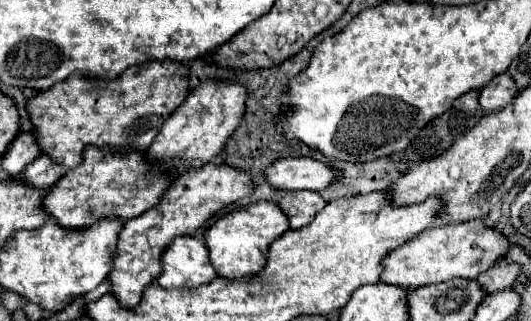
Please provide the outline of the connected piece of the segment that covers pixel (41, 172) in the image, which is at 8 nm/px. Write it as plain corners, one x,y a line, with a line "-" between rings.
41,154
33,164
25,168
23,178
35,188
51,188
53,182
59,182
59,178
63,178
65,172
67,168
63,164
53,162
51,158
47,158
47,154

